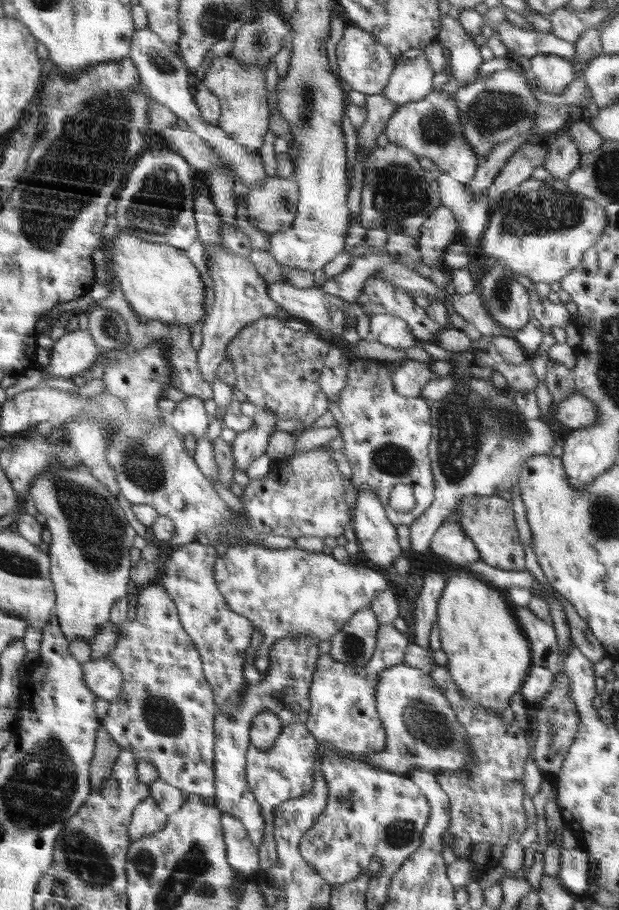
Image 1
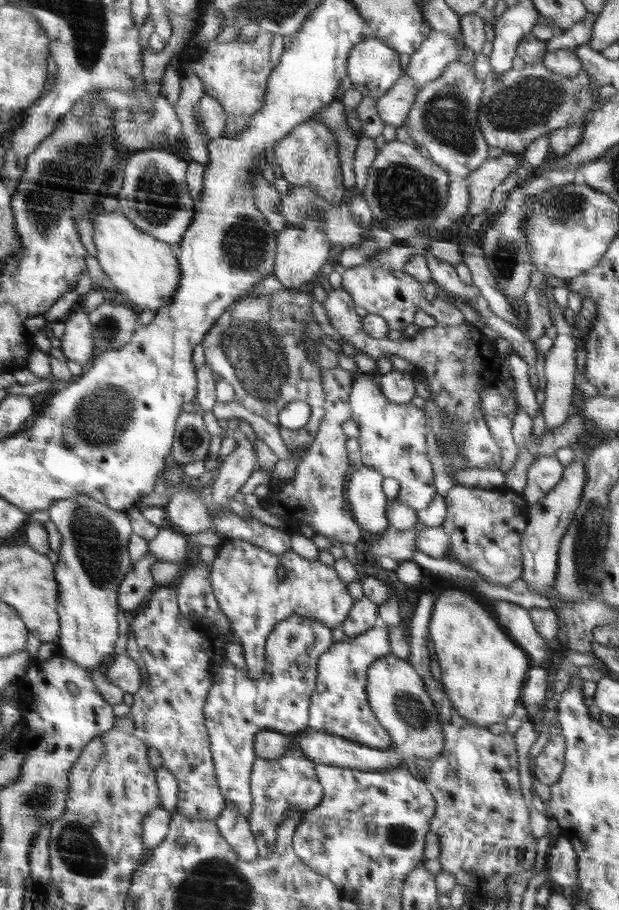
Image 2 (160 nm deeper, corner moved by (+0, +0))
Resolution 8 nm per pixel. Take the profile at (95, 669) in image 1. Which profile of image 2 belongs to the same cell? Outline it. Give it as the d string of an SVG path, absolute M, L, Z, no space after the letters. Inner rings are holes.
M124 652L118 654L118 658L110 667L106 665L103 669L109 681L119 686L125 693L136 692L143 682L140 675L140 665Z

